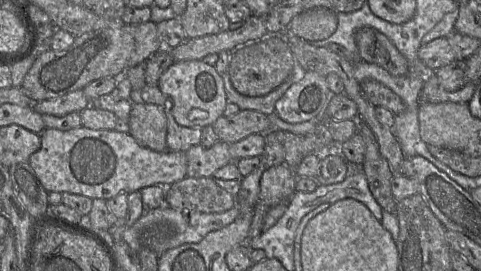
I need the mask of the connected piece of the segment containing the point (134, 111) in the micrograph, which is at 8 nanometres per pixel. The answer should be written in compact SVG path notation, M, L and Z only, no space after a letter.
M133 103L129 117L129 133L141 145L156 151L167 152L167 117L164 108L149 103Z

